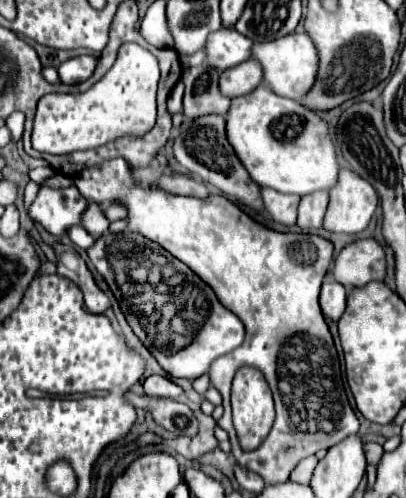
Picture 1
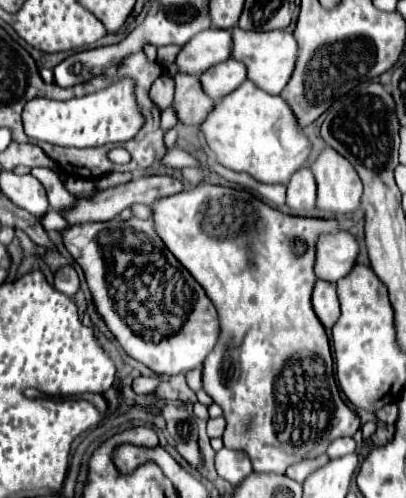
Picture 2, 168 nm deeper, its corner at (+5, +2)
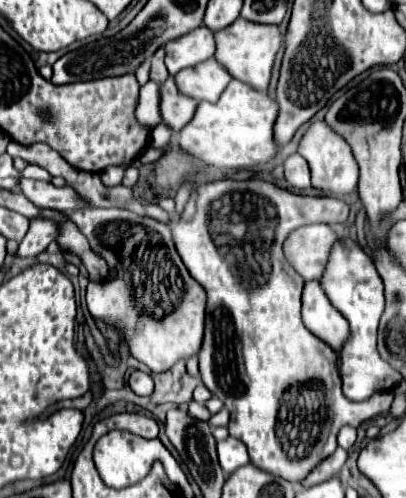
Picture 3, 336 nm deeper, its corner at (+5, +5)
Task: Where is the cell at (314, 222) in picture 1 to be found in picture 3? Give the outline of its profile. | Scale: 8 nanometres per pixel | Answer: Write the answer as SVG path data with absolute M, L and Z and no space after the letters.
M293 153L285 163L285 179L289 183L291 189L295 191L305 191L311 187L311 175L309 175L309 165L307 161L299 155L299 153Z

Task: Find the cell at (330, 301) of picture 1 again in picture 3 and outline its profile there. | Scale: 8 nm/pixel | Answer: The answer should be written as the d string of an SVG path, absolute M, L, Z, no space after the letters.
M319 281L305 283L303 289L303 323L313 335L327 341L335 351L347 339L347 319L331 305Z

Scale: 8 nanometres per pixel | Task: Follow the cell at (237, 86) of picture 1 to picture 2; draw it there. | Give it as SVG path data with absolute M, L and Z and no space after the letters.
M231 58L203 72L199 80L203 84L203 92L207 92L207 96L211 96L217 102L219 98L227 96L247 80L247 68Z

